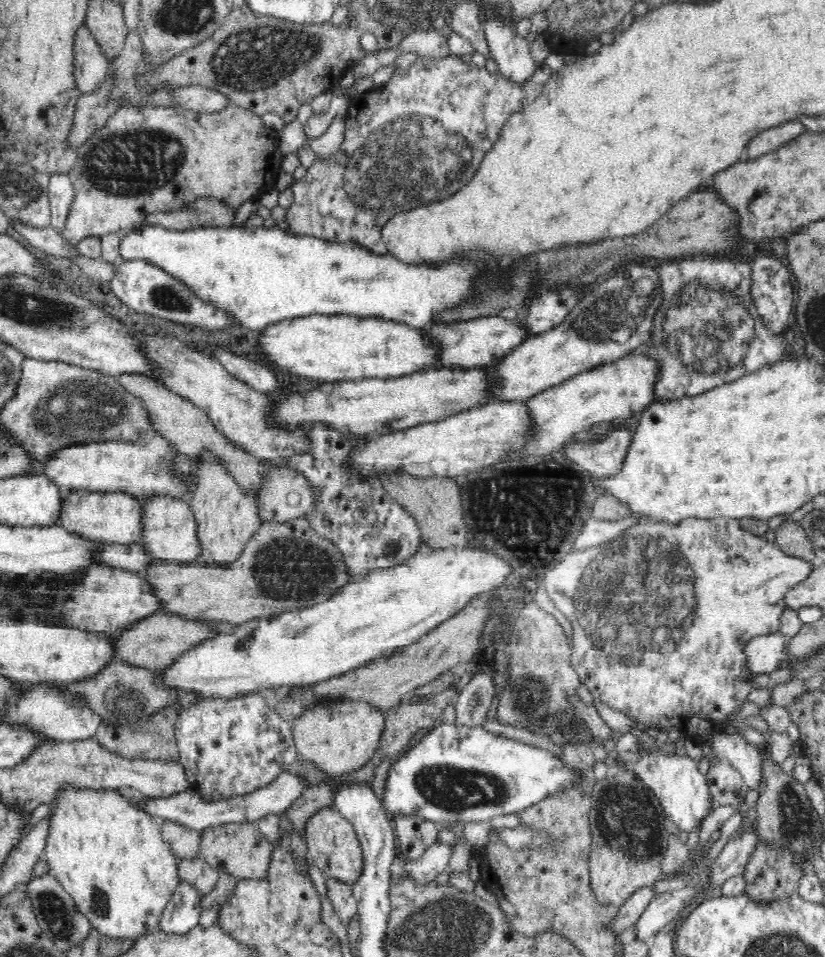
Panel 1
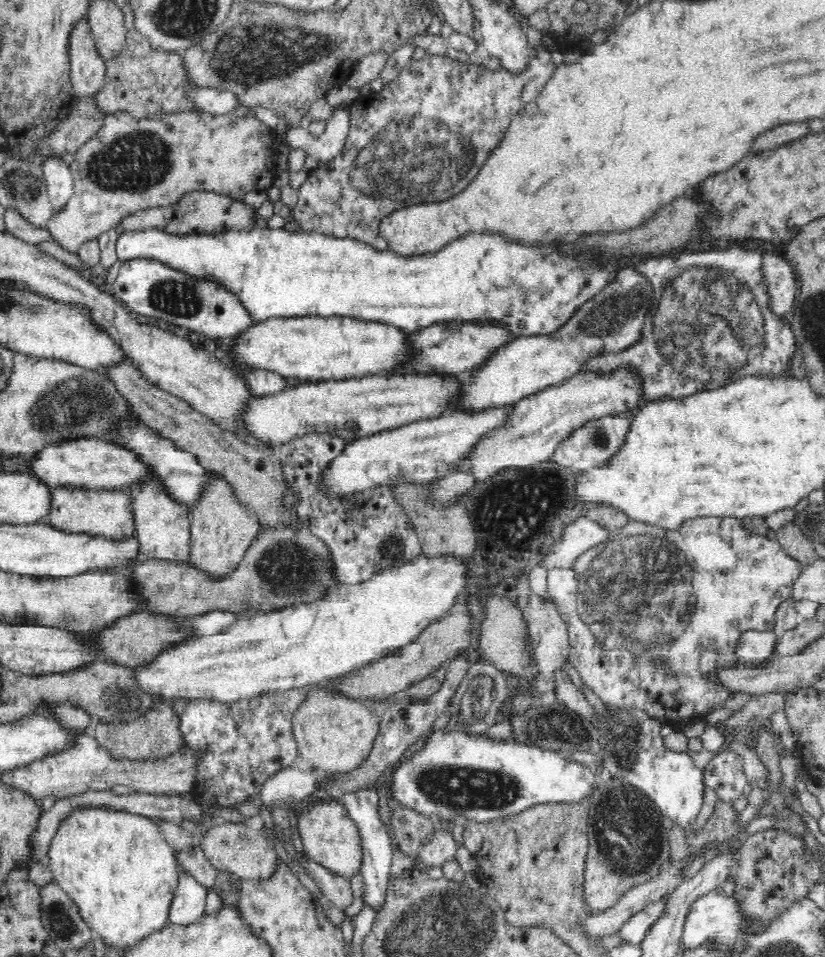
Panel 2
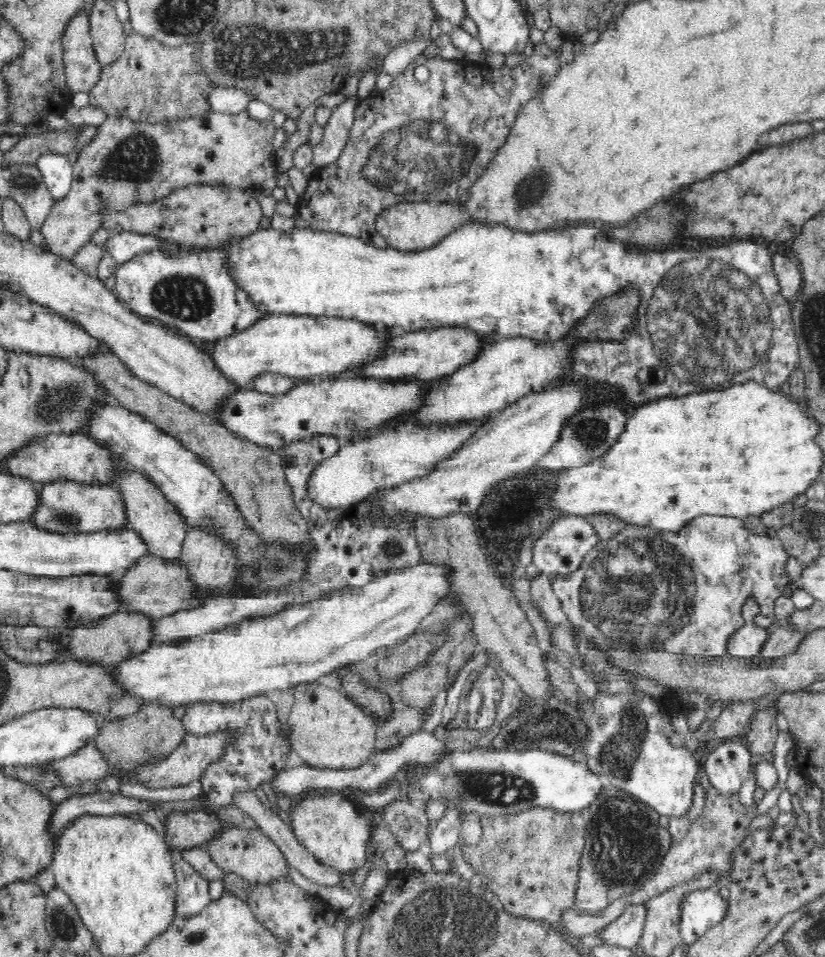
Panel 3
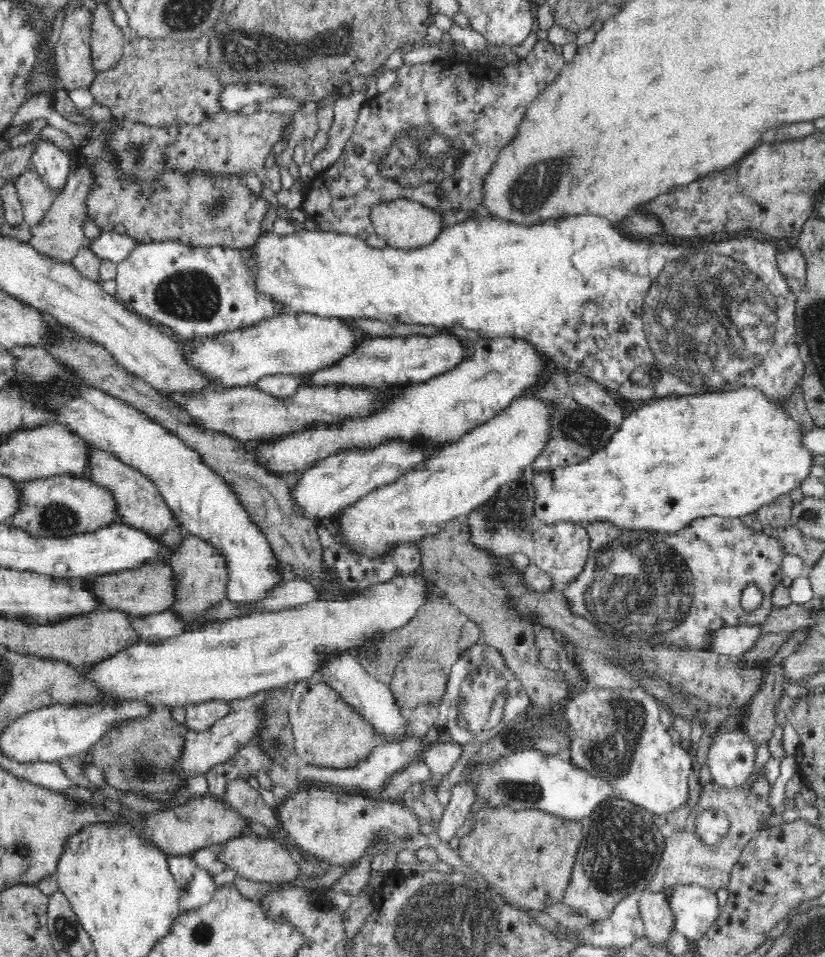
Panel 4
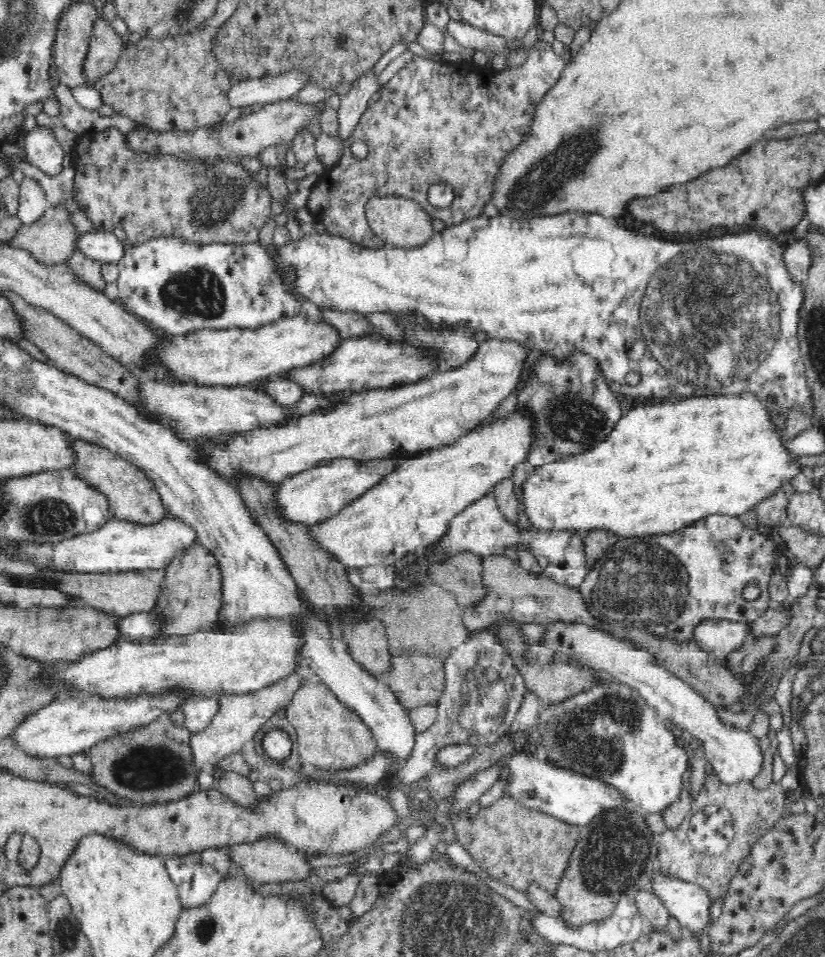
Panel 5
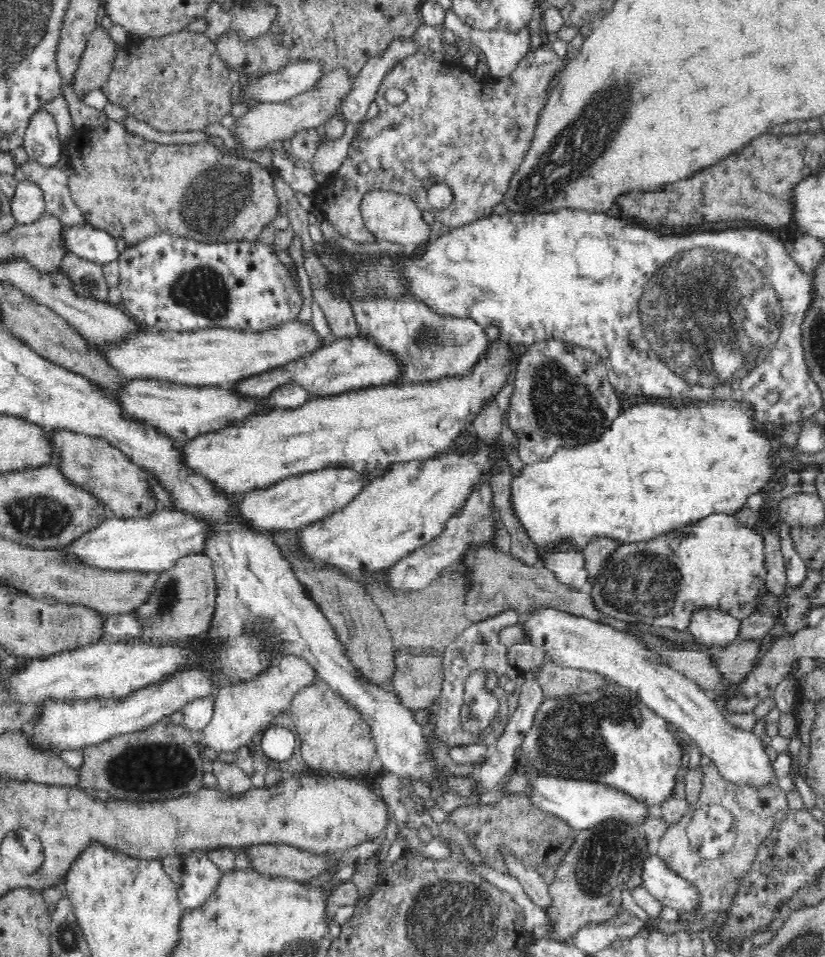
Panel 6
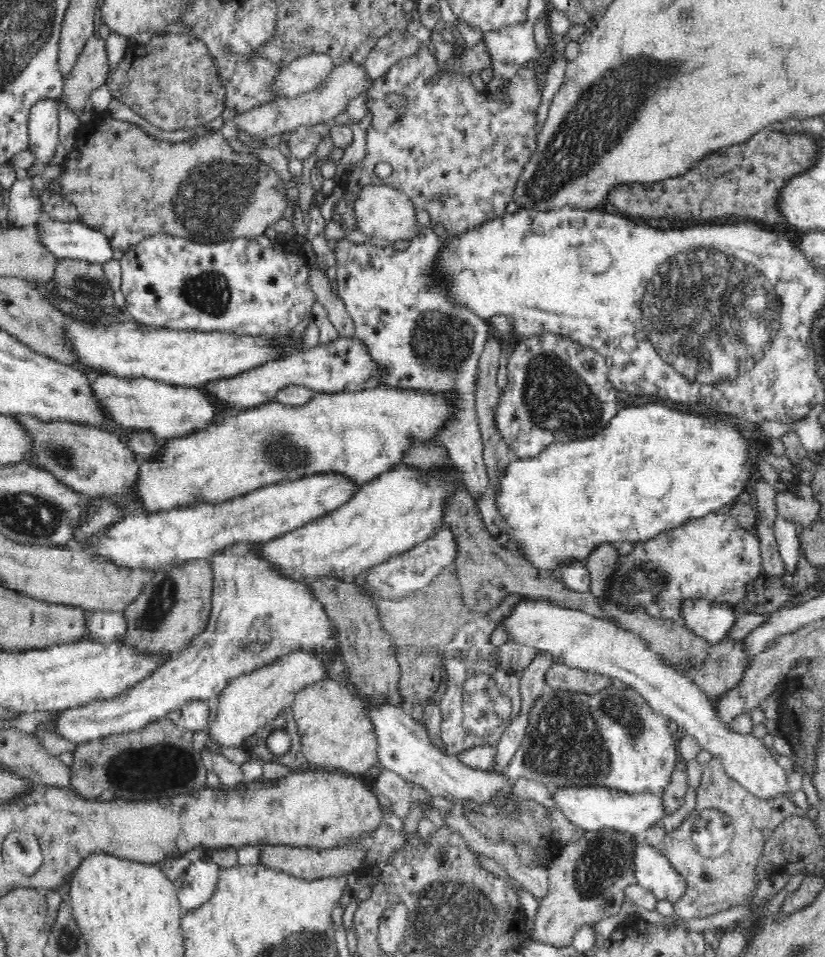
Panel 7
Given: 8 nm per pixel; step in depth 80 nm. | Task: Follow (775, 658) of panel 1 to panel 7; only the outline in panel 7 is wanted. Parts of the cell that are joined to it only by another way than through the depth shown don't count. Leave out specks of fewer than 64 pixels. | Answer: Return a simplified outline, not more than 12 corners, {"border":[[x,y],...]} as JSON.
{"border":[[684,597],[681,622],[708,642],[727,638],[735,614],[721,602]]}

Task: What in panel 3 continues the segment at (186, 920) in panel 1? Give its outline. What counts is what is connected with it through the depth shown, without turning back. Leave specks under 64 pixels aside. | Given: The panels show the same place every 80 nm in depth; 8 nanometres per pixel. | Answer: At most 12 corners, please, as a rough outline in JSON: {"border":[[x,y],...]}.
{"border":[[180,855],[176,916],[194,916],[210,902],[210,878]]}

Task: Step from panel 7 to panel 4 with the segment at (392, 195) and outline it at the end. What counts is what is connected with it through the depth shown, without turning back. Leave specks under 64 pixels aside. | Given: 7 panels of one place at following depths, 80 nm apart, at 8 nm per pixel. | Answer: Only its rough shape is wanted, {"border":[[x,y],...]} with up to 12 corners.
{"border":[[412,200],[380,201],[369,221],[387,247],[432,244],[442,216]]}

